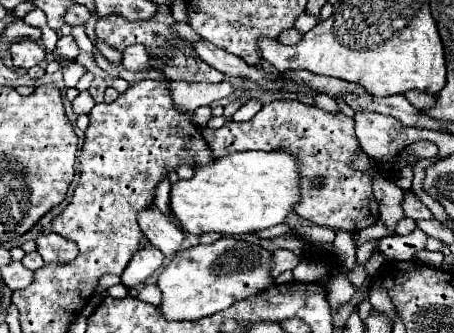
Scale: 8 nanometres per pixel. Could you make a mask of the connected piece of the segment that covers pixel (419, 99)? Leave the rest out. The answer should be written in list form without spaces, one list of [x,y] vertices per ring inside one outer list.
[[[409,91],[407,95],[407,101],[411,103],[411,105],[415,105],[415,107],[419,107],[421,111],[427,111],[427,109],[431,109],[433,105],[435,105],[435,97],[433,95],[427,95],[427,93],[423,93],[423,91]]]

